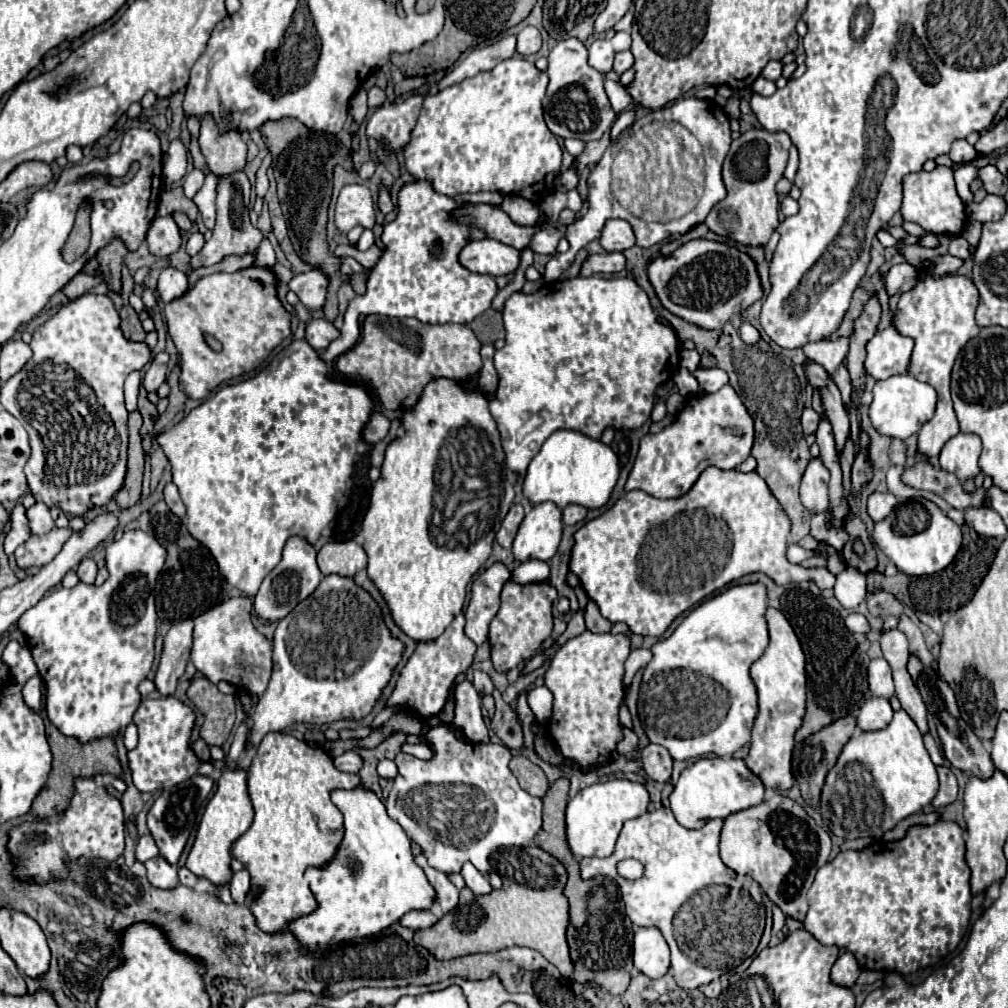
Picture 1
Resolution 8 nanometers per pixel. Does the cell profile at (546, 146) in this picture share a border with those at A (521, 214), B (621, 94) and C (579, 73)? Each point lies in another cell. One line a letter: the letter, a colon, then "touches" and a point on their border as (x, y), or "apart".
A: touches (520, 197)
B: apart
C: touches (542, 106)

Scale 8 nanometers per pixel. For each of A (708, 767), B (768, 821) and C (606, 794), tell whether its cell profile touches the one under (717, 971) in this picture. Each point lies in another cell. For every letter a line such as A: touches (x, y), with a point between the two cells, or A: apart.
A: touches (687, 827)
B: touches (719, 851)
C: touches (616, 840)

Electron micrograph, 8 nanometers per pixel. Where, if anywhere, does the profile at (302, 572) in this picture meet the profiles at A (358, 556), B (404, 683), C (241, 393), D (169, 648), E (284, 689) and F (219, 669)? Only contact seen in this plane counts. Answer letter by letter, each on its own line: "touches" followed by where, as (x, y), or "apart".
A: touches (318, 564)
B: apart
C: touches (280, 558)
D: apart
E: touches (301, 601)
F: touches (252, 605)

